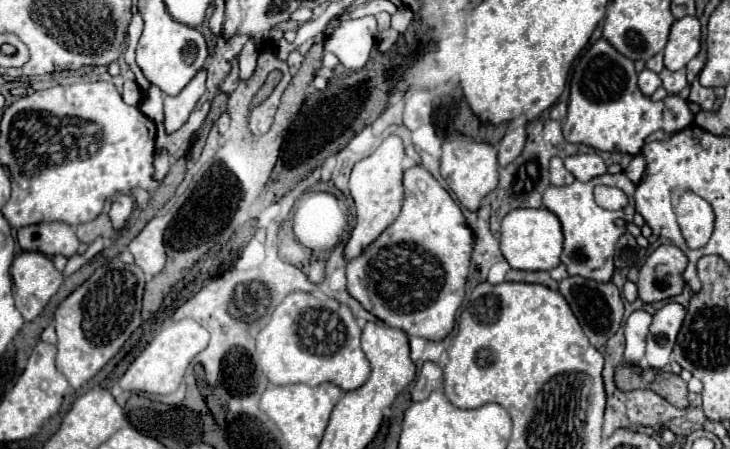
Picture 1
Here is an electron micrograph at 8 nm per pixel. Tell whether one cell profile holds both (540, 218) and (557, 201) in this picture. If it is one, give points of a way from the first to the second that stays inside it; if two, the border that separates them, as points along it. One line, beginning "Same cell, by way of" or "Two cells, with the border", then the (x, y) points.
Two cells, with the border (543, 206), (560, 219), (561, 228), (564, 232), (561, 262)

